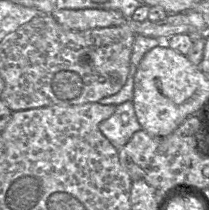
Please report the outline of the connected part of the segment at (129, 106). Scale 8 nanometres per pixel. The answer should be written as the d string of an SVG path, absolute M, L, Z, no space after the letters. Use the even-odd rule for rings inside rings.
M126 101L117 105L114 114L100 122L99 130L119 151L135 132L142 130L135 114L133 102Z

